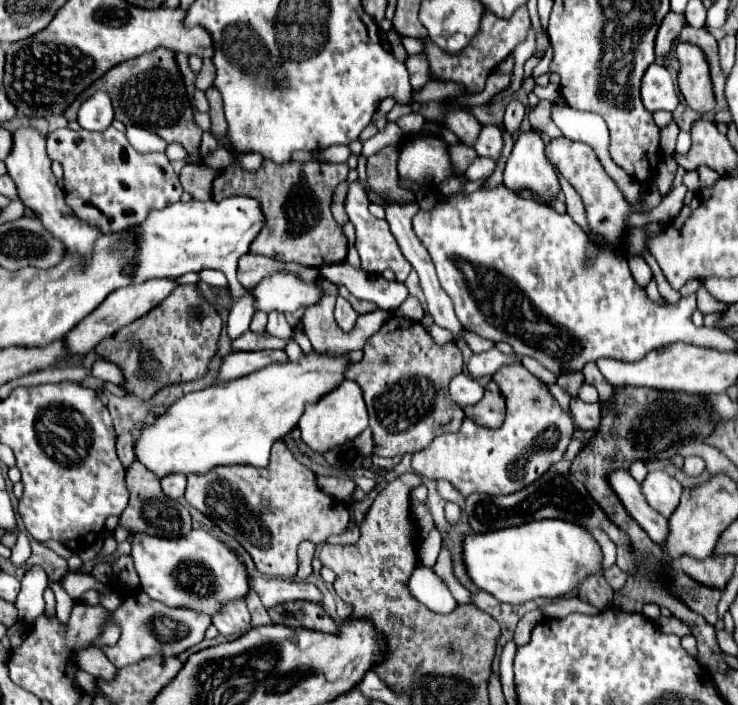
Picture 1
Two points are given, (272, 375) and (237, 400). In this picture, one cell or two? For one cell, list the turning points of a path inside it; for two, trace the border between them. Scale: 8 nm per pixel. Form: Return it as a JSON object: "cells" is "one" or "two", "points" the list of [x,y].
{"cells":"one","points":[[237,406]]}

